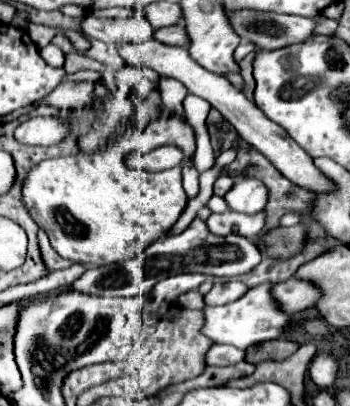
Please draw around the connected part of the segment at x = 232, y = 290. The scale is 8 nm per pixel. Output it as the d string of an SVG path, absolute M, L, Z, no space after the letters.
M228 280L228 282L218 282L212 286L212 290L204 296L206 306L218 306L218 304L228 304L246 294L248 286L242 284L240 280Z

